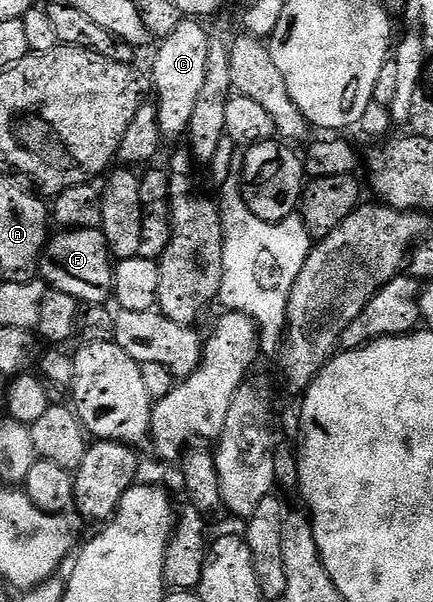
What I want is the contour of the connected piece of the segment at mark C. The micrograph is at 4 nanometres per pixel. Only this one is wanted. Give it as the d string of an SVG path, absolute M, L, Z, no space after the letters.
M185 17L170 33L170 37L159 40L156 56L152 59L152 83L156 86L154 102L158 109L158 125L160 134L165 140L187 136L190 116L194 113L194 104L198 102L198 93L202 90L202 81L206 81L206 53L210 53L208 27L199 18Z

